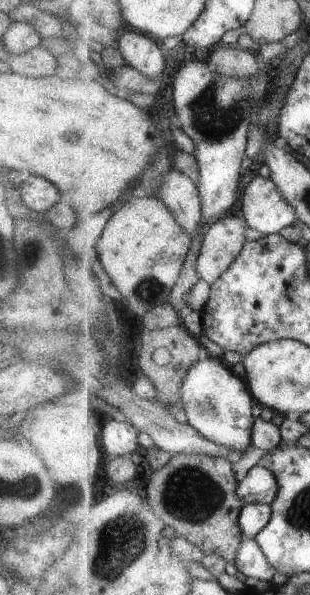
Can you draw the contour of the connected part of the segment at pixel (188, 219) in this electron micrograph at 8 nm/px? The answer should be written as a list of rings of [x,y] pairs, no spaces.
[[[175,170],[165,178],[158,192],[158,198],[170,208],[178,223],[191,236],[197,236],[202,226],[203,214],[199,191],[191,178]]]

